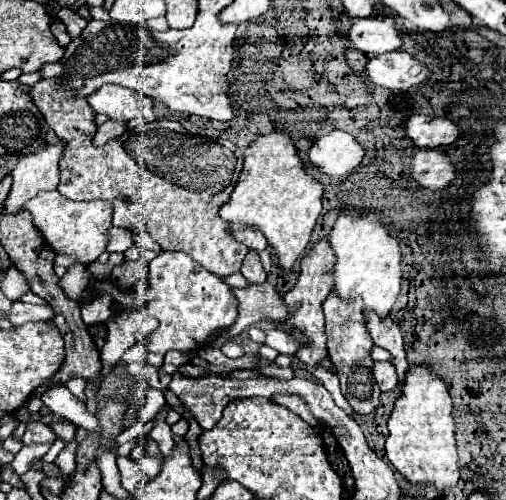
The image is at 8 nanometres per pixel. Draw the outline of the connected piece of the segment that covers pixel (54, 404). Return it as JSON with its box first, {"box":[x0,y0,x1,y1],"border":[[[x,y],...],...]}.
{"box":[42,387,98,431],"border":[[[54,387],[54,389],[46,391],[42,395],[42,401],[44,401],[44,405],[52,413],[70,419],[76,427],[82,427],[86,431],[96,431],[98,429],[96,417],[92,413],[88,413],[84,401],[80,401],[78,397],[74,397],[68,391],[68,387]]]}

